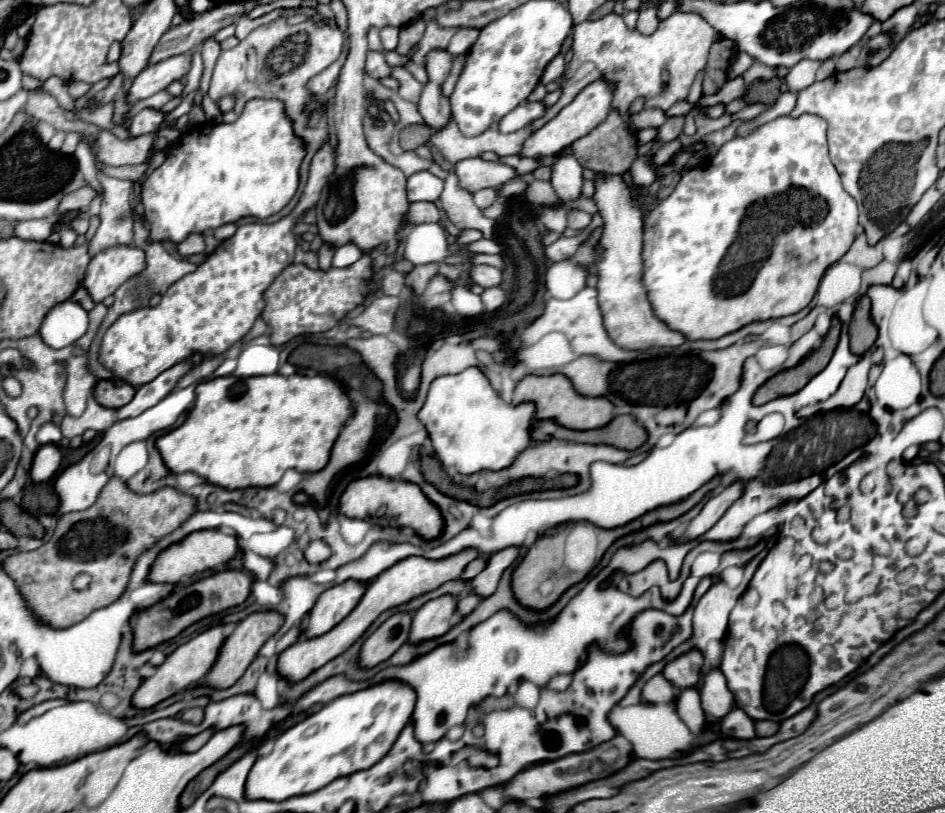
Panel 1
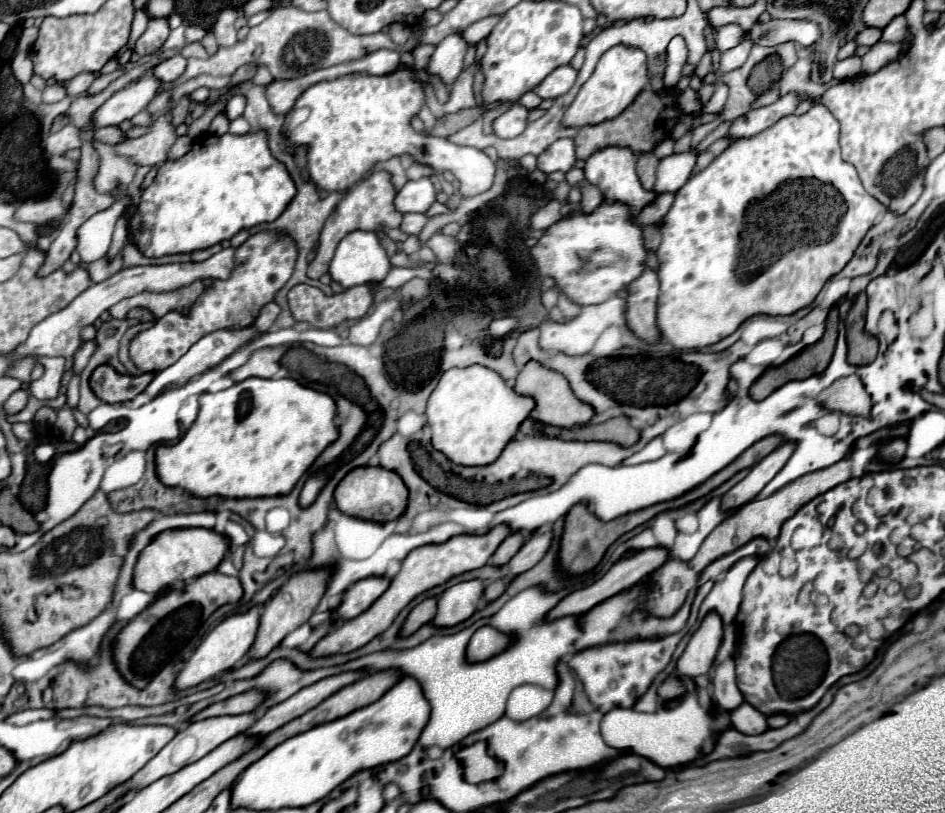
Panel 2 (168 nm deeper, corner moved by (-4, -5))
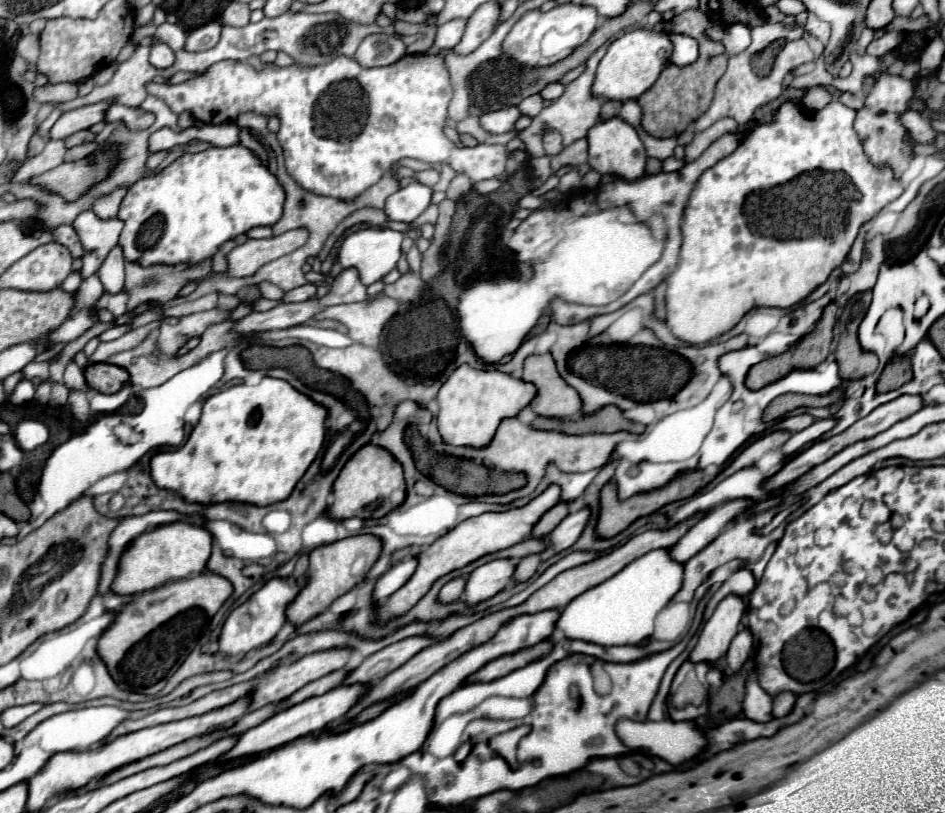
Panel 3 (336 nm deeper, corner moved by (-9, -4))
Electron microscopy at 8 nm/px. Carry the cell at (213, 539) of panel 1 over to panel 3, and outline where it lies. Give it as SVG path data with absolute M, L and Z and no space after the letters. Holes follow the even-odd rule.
M189 522L165 524L147 534L141 534L121 556L119 572L113 582L113 592L133 596L159 588L161 584L167 584L173 578L187 578L191 574L205 572L207 560L211 556L211 542L213 538L207 528Z

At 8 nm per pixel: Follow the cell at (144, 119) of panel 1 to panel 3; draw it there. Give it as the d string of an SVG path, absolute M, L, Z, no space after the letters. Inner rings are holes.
M81 130L81 132L71 134L69 138L65 138L65 144L67 144L67 148L73 148L73 146L79 146L79 144L91 142L93 138L95 138L95 134L91 130Z

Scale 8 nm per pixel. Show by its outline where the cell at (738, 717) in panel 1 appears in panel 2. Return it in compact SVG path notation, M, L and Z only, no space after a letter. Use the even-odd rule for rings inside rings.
M746 701L732 711L732 725L734 725L734 729L738 729L744 735L760 735L768 729L766 717L760 715L760 711L756 711Z

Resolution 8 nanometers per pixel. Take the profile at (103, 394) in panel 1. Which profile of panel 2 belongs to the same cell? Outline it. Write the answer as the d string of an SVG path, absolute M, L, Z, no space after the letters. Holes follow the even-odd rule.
M100 365L90 375L90 387L96 397L100 397L106 403L122 403L138 393L142 393L148 383L154 379L156 371L148 371L142 375L120 375L110 365Z

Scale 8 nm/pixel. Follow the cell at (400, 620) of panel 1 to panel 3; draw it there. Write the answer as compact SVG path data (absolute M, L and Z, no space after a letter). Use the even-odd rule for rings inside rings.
M455 578L455 580L447 582L447 584L441 588L441 592L439 592L437 600L439 600L441 604L451 604L451 602L457 602L457 600L461 598L463 588L465 588L465 580L463 580L463 578Z

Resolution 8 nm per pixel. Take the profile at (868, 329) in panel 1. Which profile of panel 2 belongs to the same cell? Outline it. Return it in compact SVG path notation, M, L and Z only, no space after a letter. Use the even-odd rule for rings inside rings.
M860 293L854 299L844 319L850 365L868 365L876 359L876 353L878 353L876 337L864 333L864 317L866 317L866 293Z

